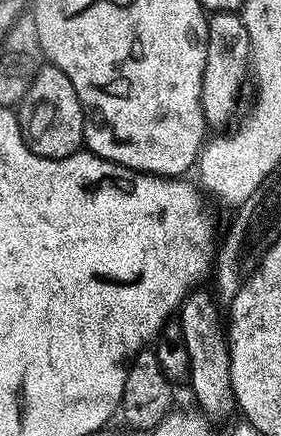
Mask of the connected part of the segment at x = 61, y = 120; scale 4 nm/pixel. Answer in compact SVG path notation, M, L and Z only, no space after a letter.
M53 65L39 66L22 102L16 108L16 121L22 130L24 141L32 153L45 159L63 159L74 155L83 146L82 106L76 97L76 89L64 73Z

